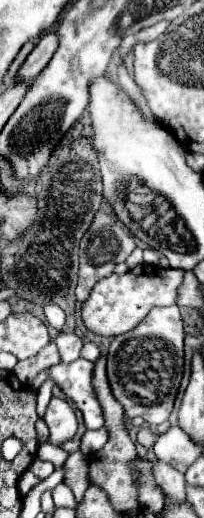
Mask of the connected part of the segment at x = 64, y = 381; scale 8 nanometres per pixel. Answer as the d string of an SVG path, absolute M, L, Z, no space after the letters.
M78 359L74 363L60 363L48 369L48 379L72 399L84 415L86 429L100 429L104 425L104 415L98 403L96 387L92 383L94 363L86 359Z

